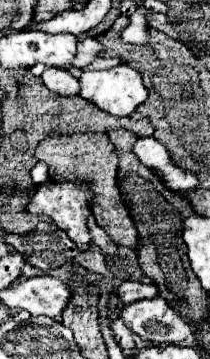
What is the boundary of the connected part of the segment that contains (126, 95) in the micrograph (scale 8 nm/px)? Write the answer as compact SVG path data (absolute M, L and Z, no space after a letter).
M117 65L105 71L83 71L69 67L68 71L81 83L81 97L93 101L101 111L129 117L137 105L147 99L143 79L129 65Z

